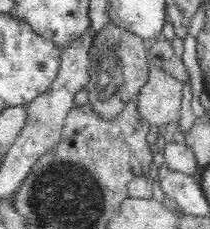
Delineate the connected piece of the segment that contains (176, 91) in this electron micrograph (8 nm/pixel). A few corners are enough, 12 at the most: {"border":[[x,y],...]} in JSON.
{"border":[[150,65],[135,100],[158,127],[179,121],[183,86]]}

